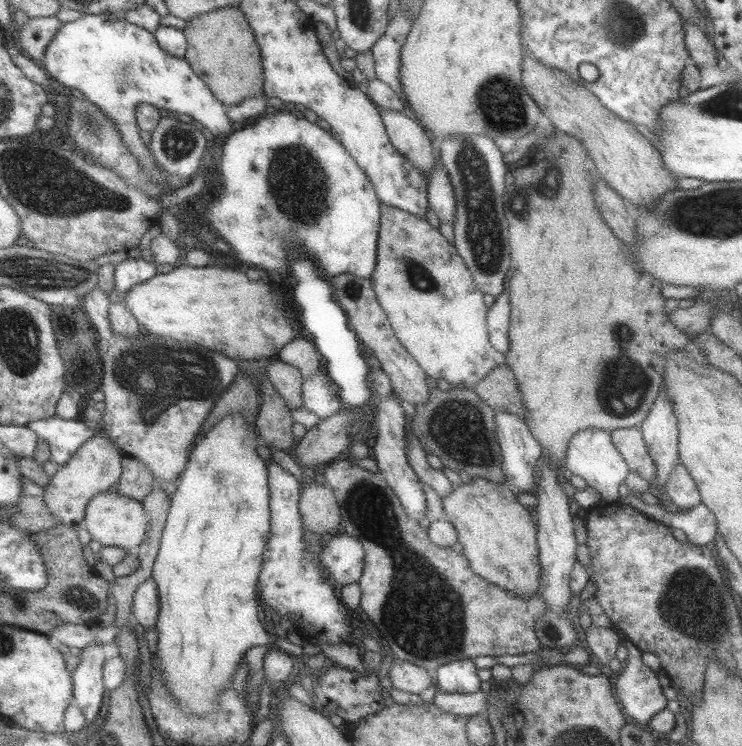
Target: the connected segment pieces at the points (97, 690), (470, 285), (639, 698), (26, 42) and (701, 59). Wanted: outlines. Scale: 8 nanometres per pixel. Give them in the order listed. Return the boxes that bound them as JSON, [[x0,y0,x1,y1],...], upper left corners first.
[[73,643,107,724],[372,204,506,389],[615,639,667,725],[19,16,63,69],[683,20,717,66]]

